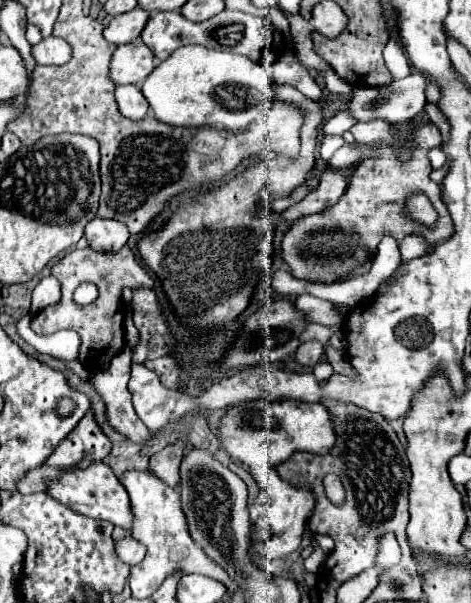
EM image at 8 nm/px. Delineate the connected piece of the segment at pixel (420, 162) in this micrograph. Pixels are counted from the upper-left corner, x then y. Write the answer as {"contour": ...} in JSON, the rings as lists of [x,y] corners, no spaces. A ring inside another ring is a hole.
{"contour":[[[370,120],[352,126],[352,134],[356,140],[364,140],[364,144],[372,148],[372,154],[356,164],[346,192],[334,206],[318,214],[302,216],[282,238],[282,260],[290,266],[292,276],[298,280],[334,284],[338,280],[348,280],[362,274],[370,266],[370,258],[378,250],[384,236],[392,236],[398,244],[406,236],[418,236],[434,246],[450,238],[454,232],[450,214],[440,200],[440,186],[430,180],[432,168],[426,156],[428,150],[440,146],[442,140],[436,124],[422,124],[412,134],[398,136],[386,120]],[[404,150],[412,152],[408,160],[400,158]],[[418,190],[430,198],[440,214],[434,230],[418,228],[418,224],[402,220],[402,200],[406,194]]]}

